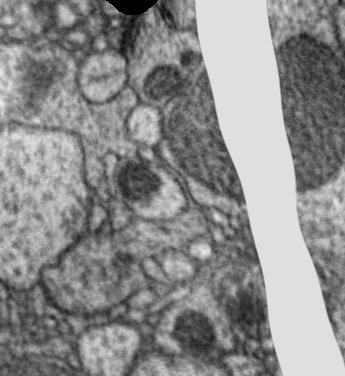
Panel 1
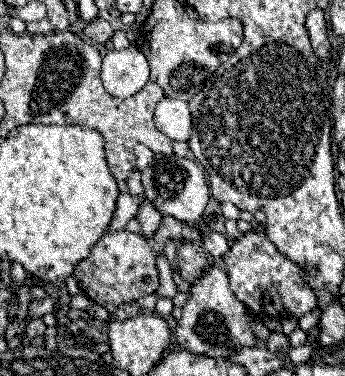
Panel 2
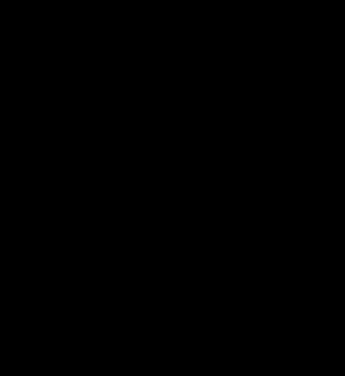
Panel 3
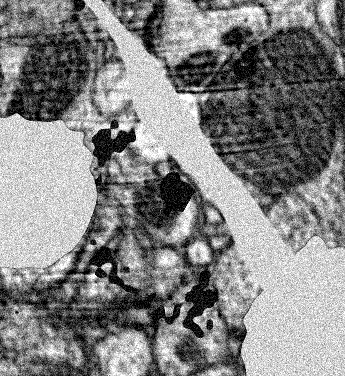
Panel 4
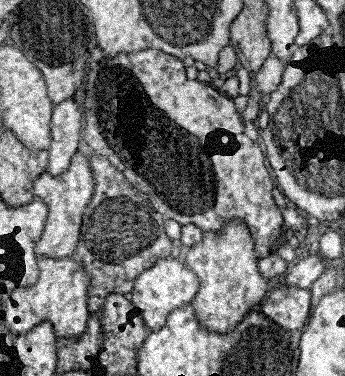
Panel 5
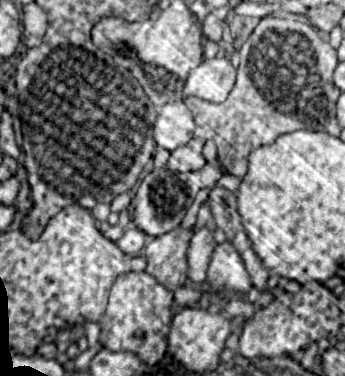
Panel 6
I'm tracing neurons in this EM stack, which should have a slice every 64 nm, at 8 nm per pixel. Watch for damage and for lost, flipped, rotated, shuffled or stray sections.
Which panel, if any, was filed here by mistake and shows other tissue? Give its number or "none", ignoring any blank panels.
5

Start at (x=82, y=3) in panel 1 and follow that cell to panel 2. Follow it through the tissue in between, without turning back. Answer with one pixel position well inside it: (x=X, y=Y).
(x=105, y=0)

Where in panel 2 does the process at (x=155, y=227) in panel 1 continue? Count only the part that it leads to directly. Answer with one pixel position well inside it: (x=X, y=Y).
(x=123, y=268)

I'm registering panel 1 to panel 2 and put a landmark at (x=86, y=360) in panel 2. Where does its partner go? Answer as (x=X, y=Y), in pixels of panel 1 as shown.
(x=54, y=368)

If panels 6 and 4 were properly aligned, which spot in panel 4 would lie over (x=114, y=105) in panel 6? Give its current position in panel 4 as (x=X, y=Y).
(x=243, y=94)

